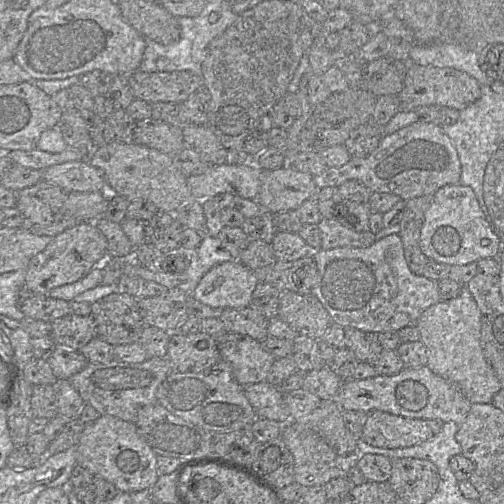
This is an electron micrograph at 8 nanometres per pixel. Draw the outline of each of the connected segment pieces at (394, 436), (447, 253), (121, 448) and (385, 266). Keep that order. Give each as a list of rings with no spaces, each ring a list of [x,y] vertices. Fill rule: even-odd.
[[[375,410],[367,412],[362,440],[374,447],[404,448],[437,435],[443,426],[439,419],[418,419]]]
[[[461,184],[446,185],[431,196],[420,234],[421,251],[430,259],[450,266],[498,258],[502,244],[492,231],[473,189]]]
[[[100,415],[94,422],[84,424],[76,444],[76,464],[90,471],[94,476],[113,484],[119,492],[133,492],[151,489],[159,478],[158,456],[137,433],[133,422],[124,421],[116,416]]]
[[[391,234],[376,240],[369,247],[339,247],[318,249],[293,261],[275,261],[254,270],[258,281],[267,282],[279,291],[296,292],[303,285],[299,274],[306,274],[304,266],[315,266],[318,282],[311,289],[329,313],[333,324],[364,332],[381,333],[416,326],[420,315],[441,301],[438,281],[414,274],[408,267],[401,238]]]

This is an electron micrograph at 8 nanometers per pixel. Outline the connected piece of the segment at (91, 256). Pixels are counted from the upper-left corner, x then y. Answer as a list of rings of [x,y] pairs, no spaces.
[[[77,223],[54,236],[45,249],[31,259],[25,270],[25,286],[33,292],[48,294],[53,288],[84,278],[107,257],[107,240],[96,224]]]

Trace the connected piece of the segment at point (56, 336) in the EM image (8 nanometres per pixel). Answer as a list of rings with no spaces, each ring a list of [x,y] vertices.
[[[70,313],[50,324],[50,337],[57,346],[79,350],[96,337],[96,326],[91,316]]]

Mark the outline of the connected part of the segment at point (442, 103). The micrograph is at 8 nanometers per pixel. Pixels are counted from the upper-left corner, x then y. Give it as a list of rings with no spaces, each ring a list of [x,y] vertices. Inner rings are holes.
[[[409,63],[404,86],[398,98],[401,109],[416,110],[424,105],[462,110],[481,96],[481,84],[465,72],[454,68]]]

